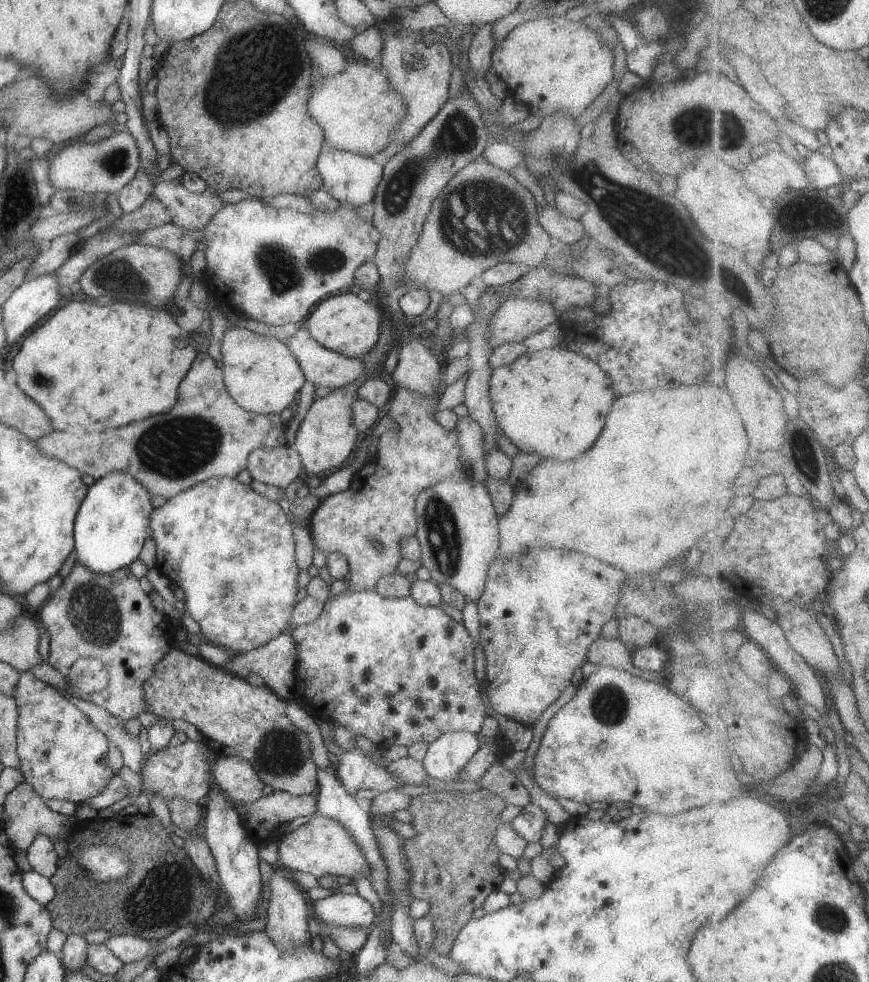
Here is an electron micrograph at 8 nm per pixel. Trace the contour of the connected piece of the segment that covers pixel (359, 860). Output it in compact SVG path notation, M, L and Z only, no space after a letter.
M316 817L308 820L295 830L277 836L276 846L277 865L288 872L299 870L309 872L315 878L329 875L349 877L351 880L357 875L369 875L370 868L360 848L335 819Z

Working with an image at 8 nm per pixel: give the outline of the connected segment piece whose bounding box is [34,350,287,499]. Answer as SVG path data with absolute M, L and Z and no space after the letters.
M200 350L194 356L176 391L177 398L167 412L146 416L143 420L135 420L131 424L99 434L86 432L77 436L67 434L65 431L51 430L49 434L35 439L34 444L43 456L63 461L82 475L89 474L91 478L97 480L100 476L113 471L125 472L130 474L135 482L141 484L150 495L159 495L166 499L209 477L236 477L240 470L246 468L247 455L253 449L287 444L284 433L287 423L284 423L278 414L257 414L237 406L225 388L222 370L204 350Z

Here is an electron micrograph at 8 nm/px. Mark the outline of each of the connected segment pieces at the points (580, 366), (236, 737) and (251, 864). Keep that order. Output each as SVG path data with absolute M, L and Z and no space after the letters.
M557 346L527 350L513 362L492 369L488 380L490 403L501 434L521 452L537 454L540 459L560 461L577 458L577 454L585 452L597 440L605 414L615 398L611 388L610 378L594 360Z
M171 647L155 663L149 678L143 681L142 691L144 708L148 712L163 719L179 719L193 724L202 735L203 743L215 757L232 756L246 760L257 773L258 779L273 790L285 791L293 796L311 795L318 785L318 766L311 760L307 735L285 717L285 701L267 686L251 686L245 679L237 678L221 667Z
M212 777L210 787L206 792L208 796L207 804L203 809L205 818L204 832L205 841L216 864L218 880L221 890L228 899L234 915L240 918L251 920L255 918L253 910L261 892L261 882L259 880L259 858L257 857L257 847L253 844L251 836L243 827L235 806L226 801L224 792L216 786Z

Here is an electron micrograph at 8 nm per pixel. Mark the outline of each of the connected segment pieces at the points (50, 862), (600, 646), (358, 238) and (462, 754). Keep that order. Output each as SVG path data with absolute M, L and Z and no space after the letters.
M37 835L26 848L29 866L41 876L49 878L56 871L59 854L53 846L53 840L45 835Z
M598 636L589 646L586 661L598 667L613 667L631 672L633 665L630 659L631 649L619 638L605 639Z
M252 197L236 204L224 204L201 230L207 247L203 251L206 260L203 278L208 280L215 300L245 319L268 325L301 323L327 294L355 288L354 268L370 260L376 251L372 222L341 205L335 210L315 210L305 214L291 209L276 209L266 201Z
M447 731L427 745L421 760L427 777L443 782L457 780L465 763L479 748L476 733L469 731Z

